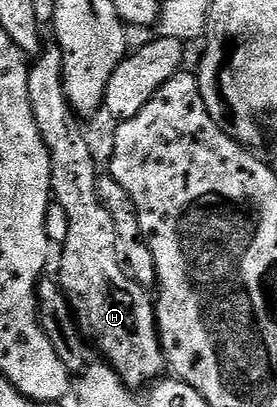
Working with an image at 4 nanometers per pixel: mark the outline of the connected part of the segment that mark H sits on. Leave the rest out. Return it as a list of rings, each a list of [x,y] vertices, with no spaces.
[[[56,45],[46,46],[32,60],[27,77],[27,97],[31,97],[31,113],[35,113],[35,125],[39,125],[51,161],[52,198],[63,205],[67,221],[71,221],[67,241],[60,248],[61,288],[69,296],[82,336],[101,350],[100,358],[115,369],[126,387],[148,388],[162,378],[167,367],[161,335],[157,331],[155,303],[150,292],[140,287],[123,266],[115,221],[111,221],[111,213],[107,213],[97,192],[99,170],[89,148],[89,139],[63,89],[61,50]]]

